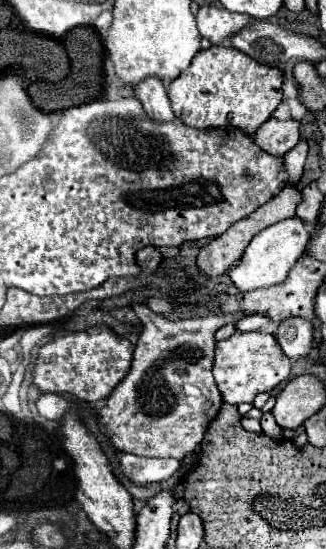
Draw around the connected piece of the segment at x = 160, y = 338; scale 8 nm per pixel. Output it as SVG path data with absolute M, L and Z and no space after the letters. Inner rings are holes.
M135 304L133 308L143 322L143 332L133 354L131 372L115 386L97 414L99 432L109 438L113 448L123 452L147 458L171 456L183 460L189 452L197 450L209 422L223 404L211 374L215 352L213 332L223 324L235 324L243 314L171 322L151 312L145 304Z

